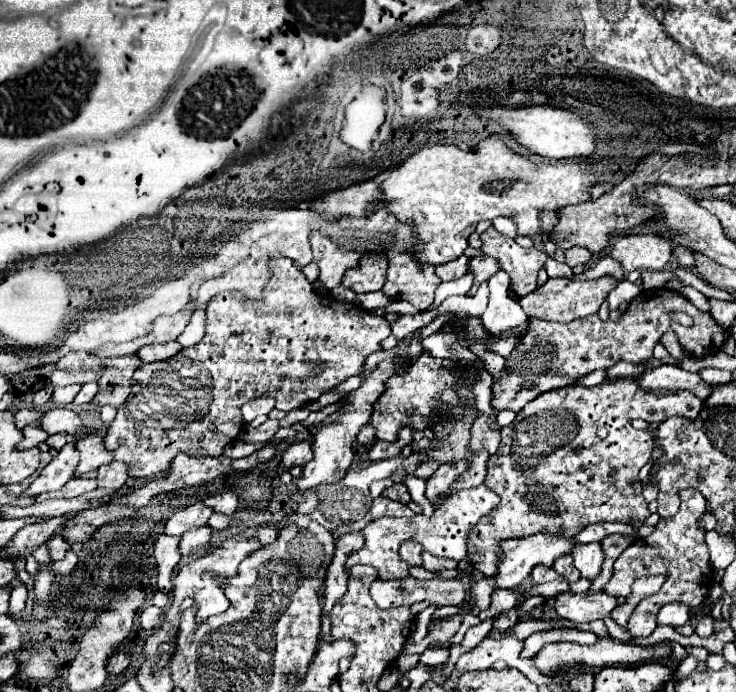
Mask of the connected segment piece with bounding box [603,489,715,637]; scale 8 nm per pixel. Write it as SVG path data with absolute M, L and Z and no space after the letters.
M683 489L679 495L681 495L679 513L675 517L661 519L655 527L655 533L647 537L637 537L635 543L629 549L625 549L619 556L619 561L614 563L613 577L609 579L609 583L603 589L607 595L627 597L631 593L631 585L635 579L643 575L667 575L665 587L661 587L659 593L651 595L651 599L649 597L643 599L641 603L641 611L643 611L641 615L651 623L651 629L637 629L637 635L633 637L649 637L657 627L657 613L661 605L667 605L669 601L681 601L691 611L697 609L697 605L701 605L701 601L709 597L711 585L715 581L715 575L713 575L715 571L711 567L709 549L705 543L705 531L695 529L697 519L705 511L707 501L697 489Z

